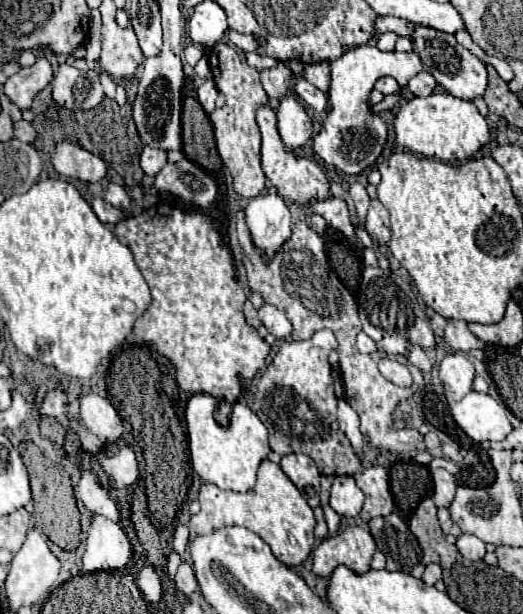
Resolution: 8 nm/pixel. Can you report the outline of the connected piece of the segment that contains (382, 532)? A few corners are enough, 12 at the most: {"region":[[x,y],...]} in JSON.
{"region":[[399,514],[371,520],[387,570],[411,572],[423,550]]}

